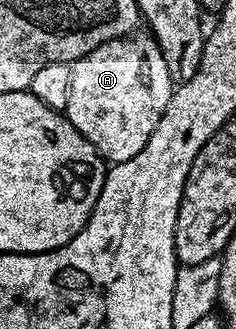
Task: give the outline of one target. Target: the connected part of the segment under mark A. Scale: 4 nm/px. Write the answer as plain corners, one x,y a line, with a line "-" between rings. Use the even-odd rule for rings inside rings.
151,34
140,35
106,42
71,63
68,121
112,164
134,158
150,142
150,134
154,134
154,126
172,97
174,81
158,42

